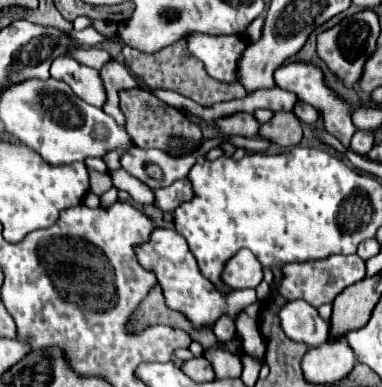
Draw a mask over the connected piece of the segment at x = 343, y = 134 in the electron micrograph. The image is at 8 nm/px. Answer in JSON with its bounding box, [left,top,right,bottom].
[275,61,357,147]

